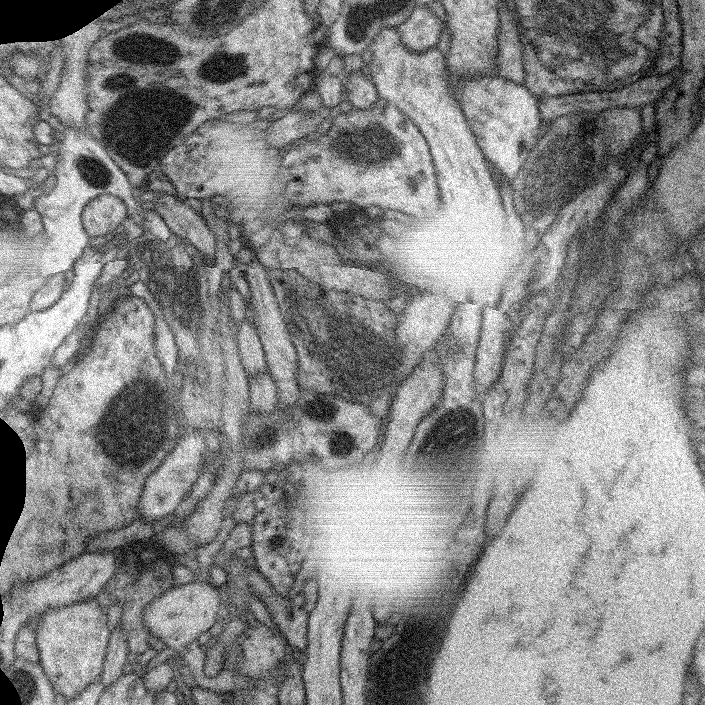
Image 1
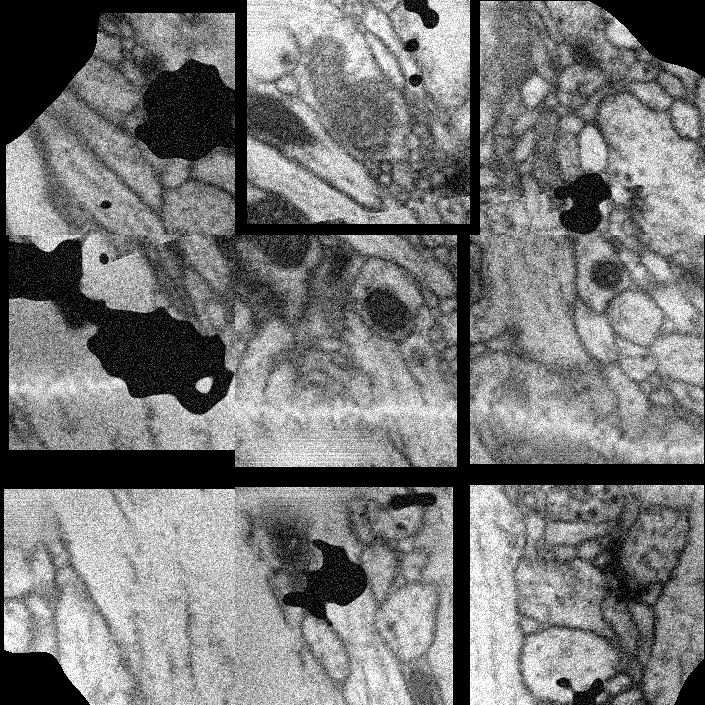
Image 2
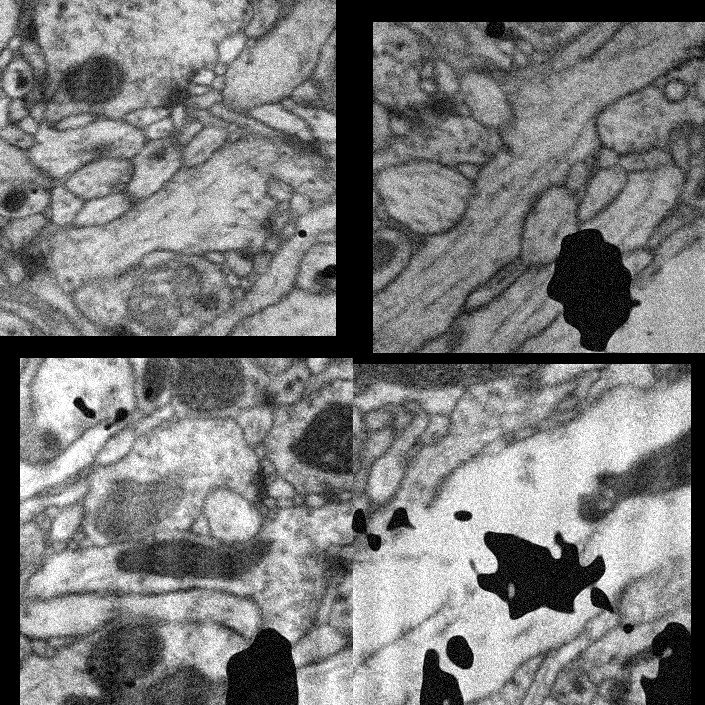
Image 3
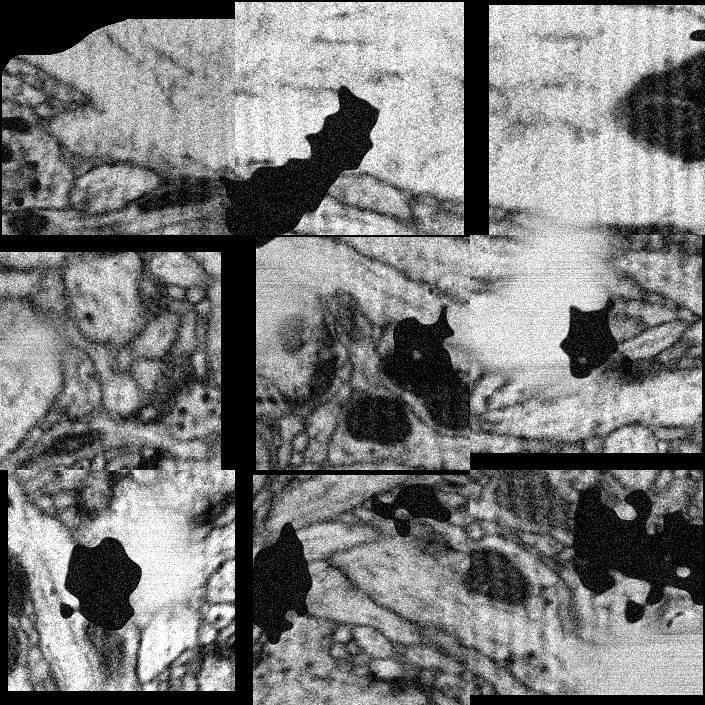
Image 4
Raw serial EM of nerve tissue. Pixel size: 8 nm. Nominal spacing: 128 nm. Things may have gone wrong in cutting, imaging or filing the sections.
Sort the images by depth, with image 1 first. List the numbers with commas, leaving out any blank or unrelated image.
1, 4, 2, 3

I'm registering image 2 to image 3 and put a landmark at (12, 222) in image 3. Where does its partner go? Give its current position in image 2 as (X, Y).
(681, 411)

